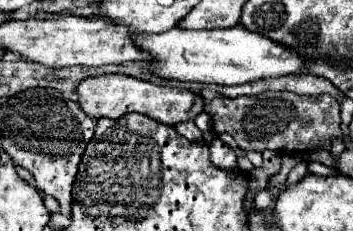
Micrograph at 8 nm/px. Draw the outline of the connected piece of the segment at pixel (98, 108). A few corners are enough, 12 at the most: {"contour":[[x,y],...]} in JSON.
{"contour":[[120,75],[84,79],[94,119],[136,113],[164,125],[194,121],[204,97]]}

